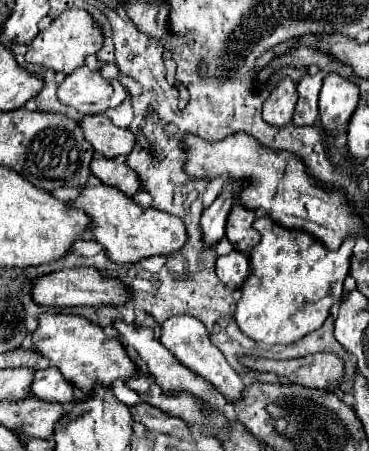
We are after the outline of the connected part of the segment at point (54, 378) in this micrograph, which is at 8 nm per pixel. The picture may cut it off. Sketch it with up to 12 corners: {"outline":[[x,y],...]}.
{"outline":[[55,366],[35,372],[31,396],[73,402],[73,386]]}

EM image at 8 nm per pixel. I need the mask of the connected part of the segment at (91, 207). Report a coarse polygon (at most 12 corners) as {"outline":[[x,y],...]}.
{"outline":[[107,184],[73,208],[117,264],[177,252],[183,220]]}

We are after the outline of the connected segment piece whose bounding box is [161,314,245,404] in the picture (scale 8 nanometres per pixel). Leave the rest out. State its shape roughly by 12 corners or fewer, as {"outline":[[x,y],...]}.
{"outline":[[187,314],[161,326],[163,344],[229,404],[245,384]]}

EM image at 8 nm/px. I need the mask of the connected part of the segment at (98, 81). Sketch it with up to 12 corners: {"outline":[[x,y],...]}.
{"outline":[[87,66],[69,74],[59,102],[81,114],[119,106],[121,82]]}

